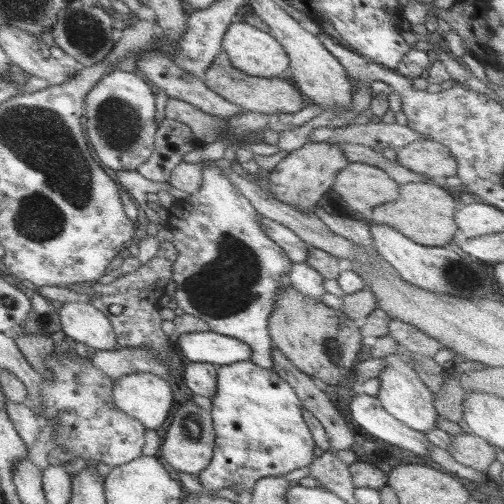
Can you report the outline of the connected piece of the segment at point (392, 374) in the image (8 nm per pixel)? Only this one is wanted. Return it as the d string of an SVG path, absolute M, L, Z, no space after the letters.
M399 353L382 356L387 365L379 373L380 388L376 398L381 402L382 408L389 412L402 425L415 432L428 433L436 428L439 414L433 405L433 392L422 382L417 372L414 372L411 362L404 360Z

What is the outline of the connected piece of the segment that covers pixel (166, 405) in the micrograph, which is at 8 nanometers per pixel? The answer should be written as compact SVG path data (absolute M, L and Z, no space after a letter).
M134 373L121 376L113 381L111 398L118 412L138 420L147 429L157 429L166 421L174 402L175 393L172 391L172 379L163 379L150 373Z

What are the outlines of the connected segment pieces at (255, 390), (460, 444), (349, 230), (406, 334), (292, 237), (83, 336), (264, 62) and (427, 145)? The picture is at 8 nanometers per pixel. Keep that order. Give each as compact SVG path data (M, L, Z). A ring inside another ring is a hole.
M251 360L218 366L217 387L211 401L215 447L211 461L197 475L202 485L199 494L231 486L251 491L257 480L286 476L315 459L315 442L304 420L300 399L290 394L287 382L272 369L260 368Z
M467 433L453 436L448 452L460 464L475 468L481 473L485 473L488 466L496 460L496 451L491 444L479 436Z
M316 204L316 211L314 213L333 233L347 238L359 247L372 248L373 238L370 234L370 227L365 220L358 221L353 218L330 215L324 210L324 204Z
M392 319L389 324L389 335L406 350L432 358L442 347L431 336L407 322Z
M258 216L263 231L274 241L286 256L294 262L307 262L308 245L293 231L277 221Z
M64 302L58 312L65 336L97 351L116 349L117 336L108 317L91 302Z
M240 18L230 23L226 29L221 47L222 51L229 56L234 68L241 70L248 76L271 79L280 76L289 66L287 52L269 32L264 32Z
M418 140L397 151L396 162L424 178L444 181L457 174L452 152L438 142Z

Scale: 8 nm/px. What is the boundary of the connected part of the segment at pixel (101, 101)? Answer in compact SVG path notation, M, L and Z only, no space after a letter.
M112 71L105 74L85 96L86 133L89 147L97 163L110 173L122 170L137 170L140 164L148 161L155 149L155 134L158 124L154 119L156 106L152 87L134 72Z

